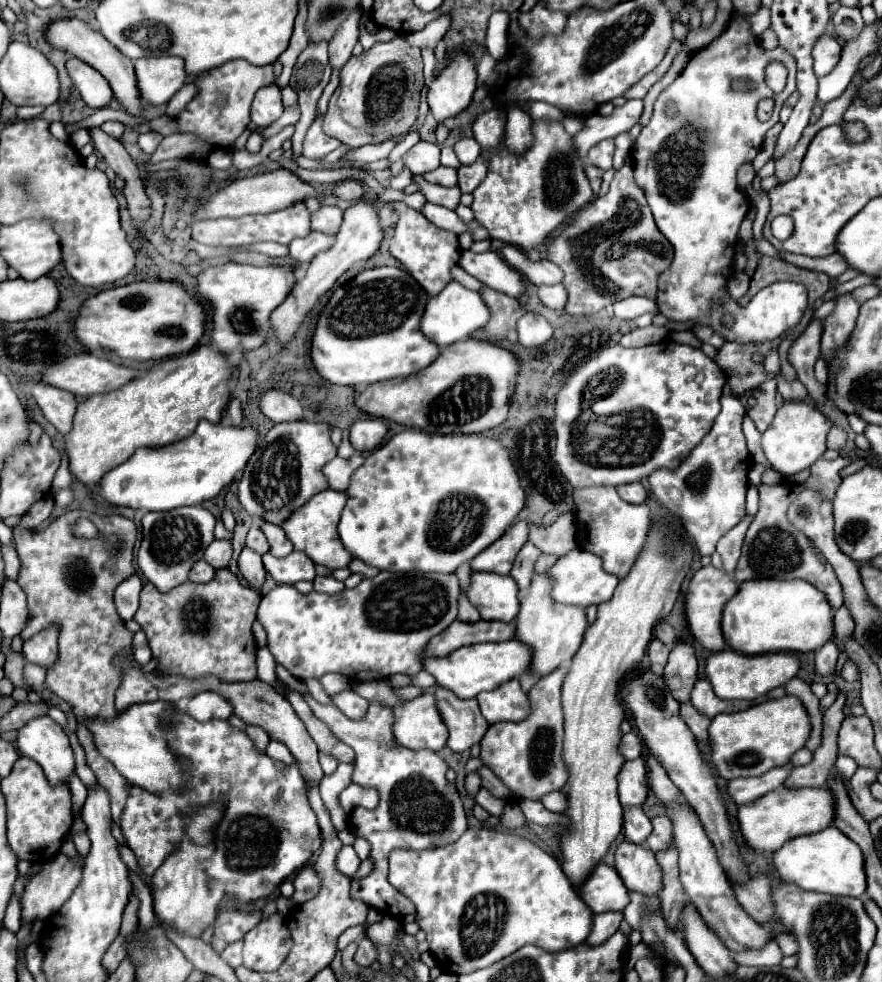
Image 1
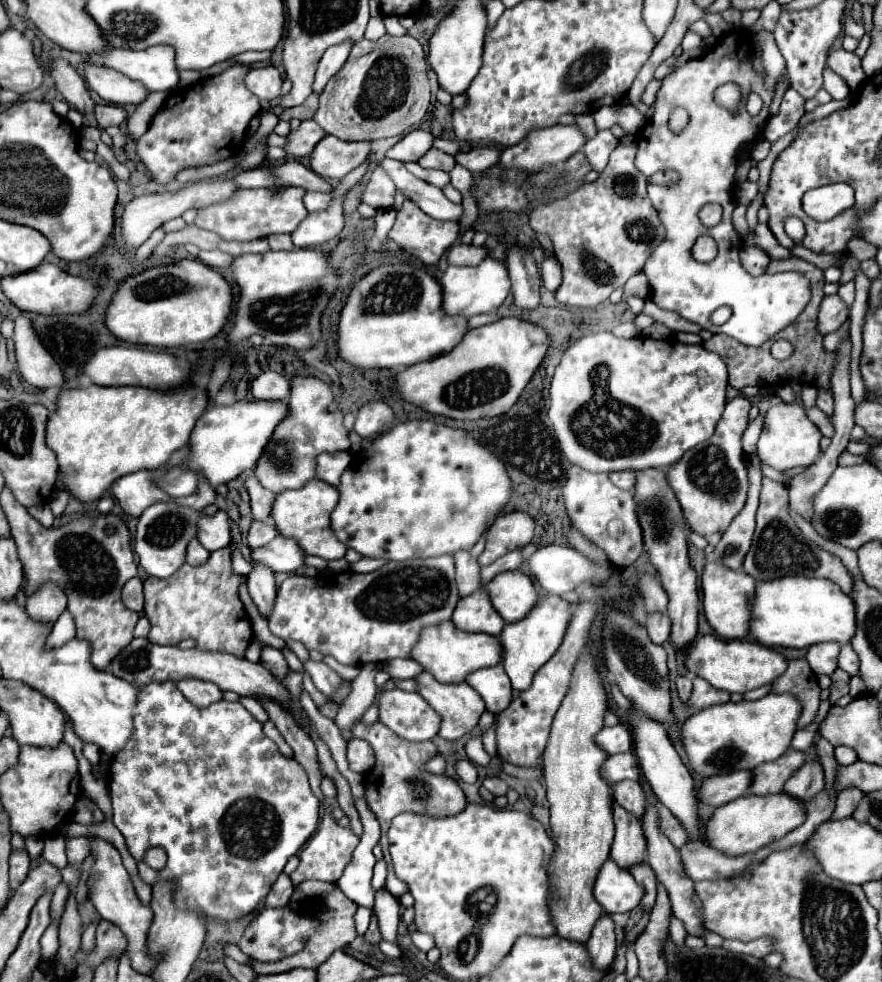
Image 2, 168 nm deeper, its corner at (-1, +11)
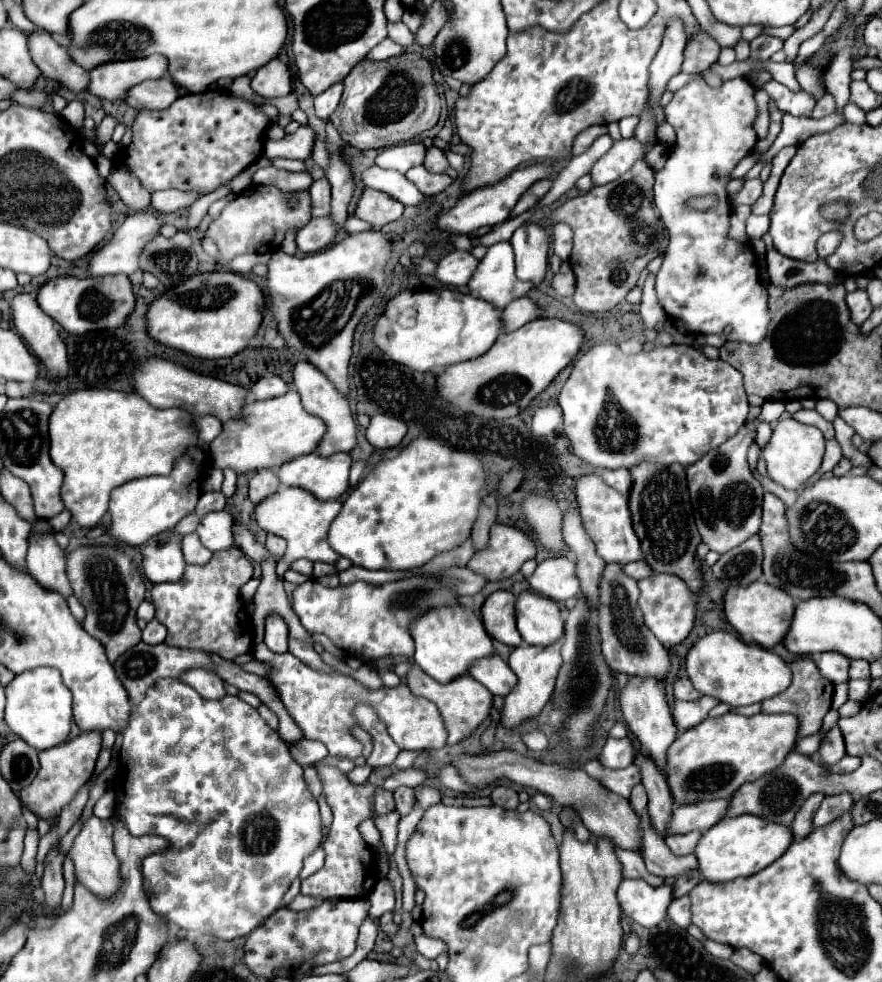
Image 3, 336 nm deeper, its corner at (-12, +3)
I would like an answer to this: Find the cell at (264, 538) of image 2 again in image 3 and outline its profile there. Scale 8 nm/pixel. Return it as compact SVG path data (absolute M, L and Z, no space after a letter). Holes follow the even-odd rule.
M267 534L267 542L265 542L265 546L269 548L269 552L271 552L271 554L283 556L283 554L285 554L285 548L287 548L287 542L285 542L281 536Z

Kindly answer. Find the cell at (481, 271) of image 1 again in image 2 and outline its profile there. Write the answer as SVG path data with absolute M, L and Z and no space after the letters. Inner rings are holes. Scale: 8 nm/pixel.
M454 244L448 250L448 264L454 266L476 266L482 262L482 258L488 256L486 248L478 248L472 244Z

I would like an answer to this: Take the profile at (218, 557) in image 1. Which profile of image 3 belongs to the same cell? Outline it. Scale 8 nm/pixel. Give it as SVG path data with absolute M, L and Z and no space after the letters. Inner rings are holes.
M221 510L221 512L207 514L195 532L199 534L205 548L209 548L211 552L223 552L223 550L237 548L233 526L235 526L233 516Z

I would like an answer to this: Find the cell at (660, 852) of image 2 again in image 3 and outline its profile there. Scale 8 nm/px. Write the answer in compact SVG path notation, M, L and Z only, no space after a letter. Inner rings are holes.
M647 756L641 758L639 766L641 766L641 776L643 776L643 786L645 786L647 796L649 796L649 804L647 804L649 820L653 824L653 830L661 838L665 838L667 822L673 814L675 800L673 800L671 790L667 786L665 774L661 774L661 770L657 770L657 766L653 766L653 762L649 762Z

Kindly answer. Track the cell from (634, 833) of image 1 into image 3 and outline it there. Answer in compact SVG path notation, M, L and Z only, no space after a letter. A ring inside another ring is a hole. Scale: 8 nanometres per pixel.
M639 784L639 786L633 788L629 802L631 802L631 806L633 806L633 810L635 810L637 814L643 814L643 812L645 812L645 808L647 808L647 794L645 794L643 784Z

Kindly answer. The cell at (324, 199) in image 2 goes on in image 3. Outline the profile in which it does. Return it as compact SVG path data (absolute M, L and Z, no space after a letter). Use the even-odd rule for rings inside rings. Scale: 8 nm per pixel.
M325 178L315 180L309 188L313 202L313 216L329 216L331 214L331 186Z

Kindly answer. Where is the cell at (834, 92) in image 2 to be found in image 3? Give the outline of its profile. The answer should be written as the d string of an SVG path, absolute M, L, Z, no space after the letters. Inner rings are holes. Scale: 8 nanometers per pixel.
M851 100L845 104L843 114L845 114L847 122L853 122L853 124L865 124L865 112L863 112L857 104L853 104Z

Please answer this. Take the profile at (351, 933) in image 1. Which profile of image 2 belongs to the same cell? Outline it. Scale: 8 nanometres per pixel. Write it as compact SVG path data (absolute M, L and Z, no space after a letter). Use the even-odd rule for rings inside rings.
M358 906L358 912L354 916L356 920L356 930L360 936L364 936L364 932L368 930L368 924L370 924L370 916L372 916L372 910L370 908L364 908L364 906Z

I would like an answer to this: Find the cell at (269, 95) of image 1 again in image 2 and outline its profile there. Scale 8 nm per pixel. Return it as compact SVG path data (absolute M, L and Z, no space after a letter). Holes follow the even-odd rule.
M260 66L252 68L246 74L246 86L250 92L254 92L260 100L272 100L280 94L282 88L282 76L274 66Z

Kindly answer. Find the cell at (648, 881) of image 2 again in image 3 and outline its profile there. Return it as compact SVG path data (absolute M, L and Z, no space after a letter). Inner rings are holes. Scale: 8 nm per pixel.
M617 848L617 856L623 864L623 878L641 878L641 880L649 882L651 886L661 886L663 884L663 878L659 878L655 874L649 874L649 870L645 868L645 862L643 862L639 852Z

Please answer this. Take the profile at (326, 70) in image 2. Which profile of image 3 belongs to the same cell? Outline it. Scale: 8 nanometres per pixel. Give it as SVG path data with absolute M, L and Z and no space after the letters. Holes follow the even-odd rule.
M333 84L329 86L323 94L319 94L315 98L315 112L321 120L327 120L329 114L333 114L333 110L337 108L339 104L339 98L341 98L341 92L343 92L343 84Z

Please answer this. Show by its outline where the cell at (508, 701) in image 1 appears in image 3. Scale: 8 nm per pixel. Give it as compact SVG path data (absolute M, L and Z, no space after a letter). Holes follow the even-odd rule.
M497 654L493 658L483 658L469 670L469 676L481 682L493 696L505 698L517 684L517 676Z

